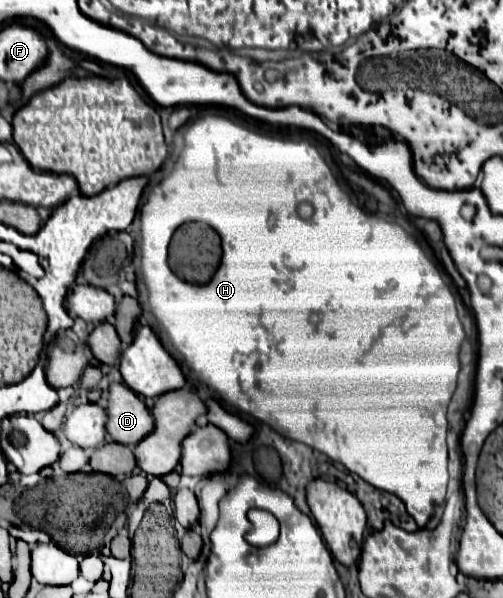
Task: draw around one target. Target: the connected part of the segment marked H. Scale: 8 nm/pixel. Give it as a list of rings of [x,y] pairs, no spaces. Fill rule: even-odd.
[[[205,116],[187,126],[185,150],[179,162],[175,164],[173,172],[151,190],[147,204],[143,206],[141,232],[143,276],[149,290],[152,313],[167,332],[173,348],[181,354],[197,378],[213,388],[223,402],[235,406],[239,412],[251,414],[255,420],[269,424],[275,432],[289,440],[313,446],[333,462],[339,462],[349,472],[361,476],[371,486],[395,494],[405,502],[407,512],[415,518],[417,526],[423,528],[435,516],[435,506],[443,504],[449,482],[445,444],[447,404],[457,384],[459,348],[465,332],[459,322],[451,290],[443,282],[437,266],[415,242],[415,238],[409,236],[399,224],[381,220],[379,216],[367,214],[359,206],[351,204],[349,194],[341,190],[329,166],[309,142],[263,136],[223,116]],[[301,204],[309,206],[309,218],[299,212]],[[169,290],[177,290],[177,298],[167,298]],[[345,302],[349,302],[349,318],[345,318],[345,310],[341,310]]]

